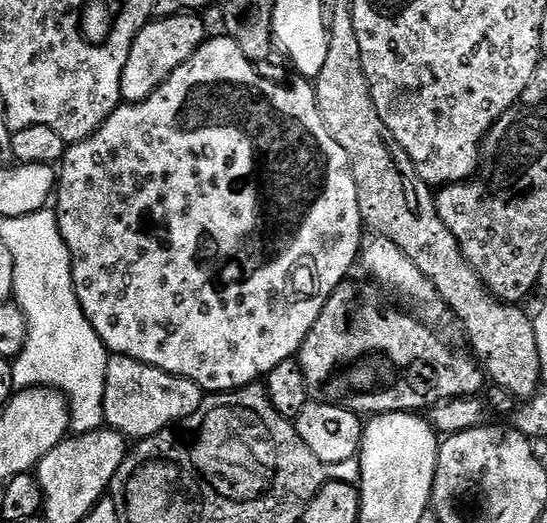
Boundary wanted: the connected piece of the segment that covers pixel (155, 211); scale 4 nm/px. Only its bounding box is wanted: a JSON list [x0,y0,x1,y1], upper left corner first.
[56,44,360,396]

